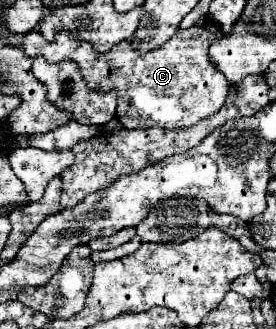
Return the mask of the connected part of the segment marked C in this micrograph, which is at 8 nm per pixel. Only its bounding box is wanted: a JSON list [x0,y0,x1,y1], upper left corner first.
[24,19,230,129]

